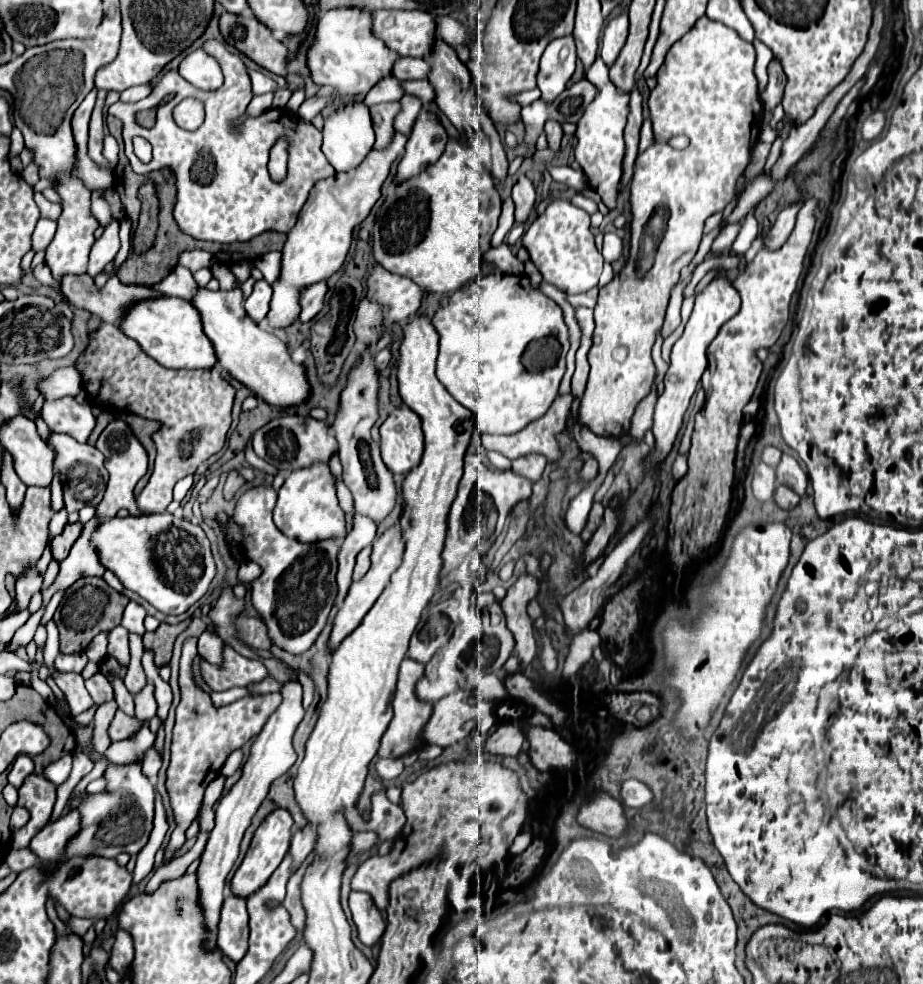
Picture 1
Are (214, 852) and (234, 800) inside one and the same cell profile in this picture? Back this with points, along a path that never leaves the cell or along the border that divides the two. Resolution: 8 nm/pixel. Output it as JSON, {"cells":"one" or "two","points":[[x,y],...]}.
{"cells":"one","points":[[223,822]]}

